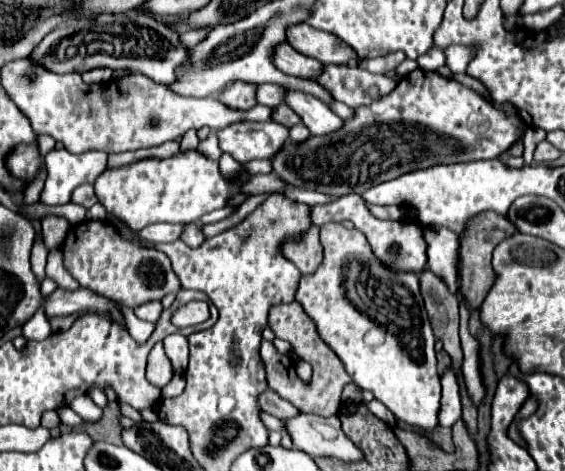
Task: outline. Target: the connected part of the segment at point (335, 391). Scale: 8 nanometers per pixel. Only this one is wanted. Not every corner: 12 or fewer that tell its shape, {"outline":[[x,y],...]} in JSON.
{"outline":[[297,303],[273,307],[269,327],[311,363],[261,343],[269,389],[301,413],[338,414],[349,383],[339,357]]}

